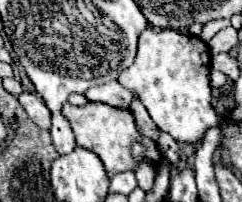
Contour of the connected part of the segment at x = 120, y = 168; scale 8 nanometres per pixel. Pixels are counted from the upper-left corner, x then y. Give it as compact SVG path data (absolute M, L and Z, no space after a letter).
M88 102L86 106L64 104L64 116L68 118L68 122L74 130L76 144L96 152L100 156L100 160L104 162L108 176L114 176L114 174L124 172L124 170L136 170L136 160L130 154L132 140L144 142L144 146L146 146L144 156L152 166L156 166L156 162L162 158L158 146L152 144L152 140L144 140L144 136L140 136L140 132L136 130L136 124L132 120L132 112L128 112L128 110L120 110L120 108L112 108L112 106L96 104L96 102Z

